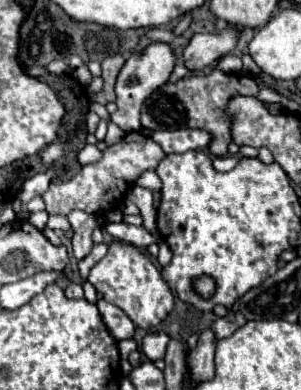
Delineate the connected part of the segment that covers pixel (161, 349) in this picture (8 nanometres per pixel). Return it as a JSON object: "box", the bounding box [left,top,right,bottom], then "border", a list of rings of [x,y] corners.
{"box":[142,331,170,361],"border":[[[154,331],[154,333],[148,333],[142,341],[142,353],[150,359],[150,361],[156,361],[156,359],[162,359],[164,353],[166,353],[166,345],[168,345],[170,337],[168,333],[164,331]]]}

